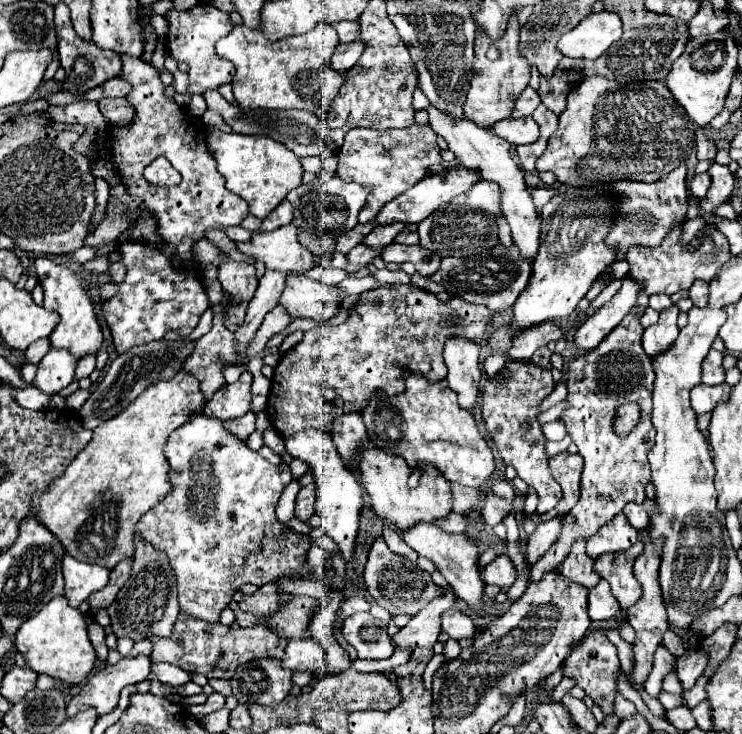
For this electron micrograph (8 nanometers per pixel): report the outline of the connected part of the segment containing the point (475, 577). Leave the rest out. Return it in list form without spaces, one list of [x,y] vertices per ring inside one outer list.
[[[417,524],[411,528],[411,532],[401,532],[399,534],[413,550],[417,550],[419,556],[429,558],[435,568],[445,576],[445,580],[449,582],[449,586],[455,590],[457,598],[465,600],[469,604],[469,608],[483,616],[481,610],[481,602],[483,602],[483,590],[485,590],[485,582],[481,580],[481,572],[477,568],[477,558],[479,558],[479,548],[477,542],[473,538],[469,538],[467,534],[449,534],[445,530],[441,530],[435,524]]]

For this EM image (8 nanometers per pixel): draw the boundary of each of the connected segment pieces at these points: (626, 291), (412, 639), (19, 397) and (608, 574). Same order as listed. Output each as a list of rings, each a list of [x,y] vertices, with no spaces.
[[[627,276],[623,280],[623,286],[619,288],[619,292],[599,312],[595,312],[591,318],[587,318],[583,322],[583,326],[577,330],[577,334],[575,334],[577,348],[593,350],[595,346],[599,346],[599,342],[615,326],[619,326],[619,322],[637,304],[637,296],[641,290],[643,290],[643,286],[635,284],[635,280],[631,280],[631,276]]]
[[[447,586],[443,596],[431,600],[419,614],[411,616],[409,624],[395,634],[393,644],[401,646],[401,648],[417,648],[417,646],[433,648],[433,644],[437,642],[437,636],[441,632],[439,620],[441,620],[443,612],[453,606],[453,602],[455,602],[455,594]]]
[[[31,386],[25,389],[16,389],[13,393],[13,397],[23,408],[41,410],[49,407],[49,400],[51,396],[47,396],[39,389]]]
[[[635,542],[627,552],[603,554],[595,562],[595,572],[611,584],[611,592],[627,610],[642,596],[642,587],[633,574],[633,564],[643,552],[643,542]]]

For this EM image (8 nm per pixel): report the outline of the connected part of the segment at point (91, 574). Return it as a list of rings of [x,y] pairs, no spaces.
[[[69,554],[63,558],[63,578],[65,578],[65,596],[73,608],[79,608],[83,600],[89,598],[89,594],[103,588],[103,584],[109,582],[109,570],[77,562]]]

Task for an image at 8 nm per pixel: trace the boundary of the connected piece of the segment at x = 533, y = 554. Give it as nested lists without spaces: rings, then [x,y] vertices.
[[[551,518],[547,522],[541,522],[535,532],[529,536],[529,544],[527,544],[527,562],[535,564],[545,552],[547,548],[551,548],[551,544],[555,544],[555,540],[559,538],[559,528],[563,524],[563,518]]]

